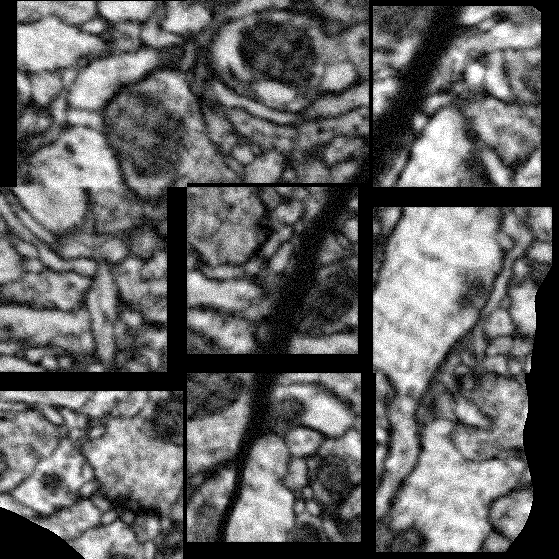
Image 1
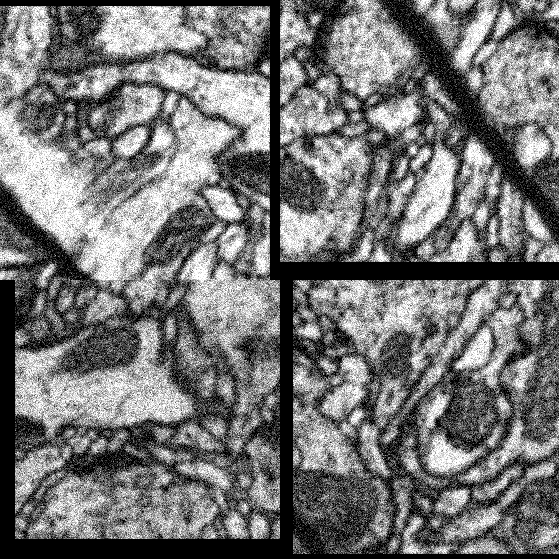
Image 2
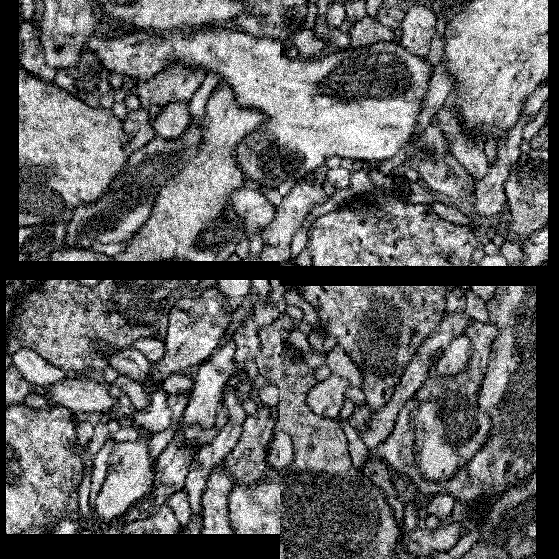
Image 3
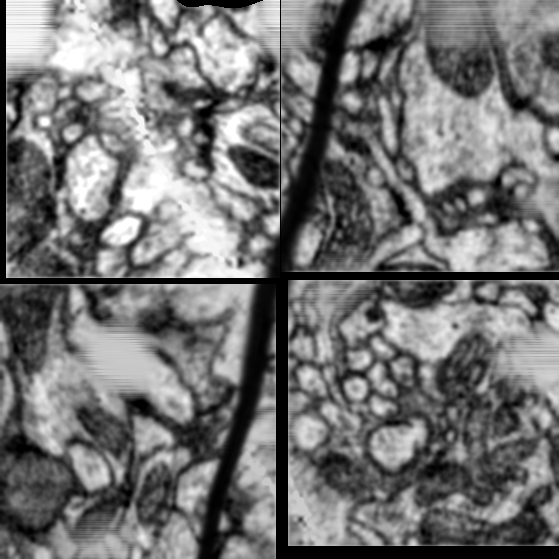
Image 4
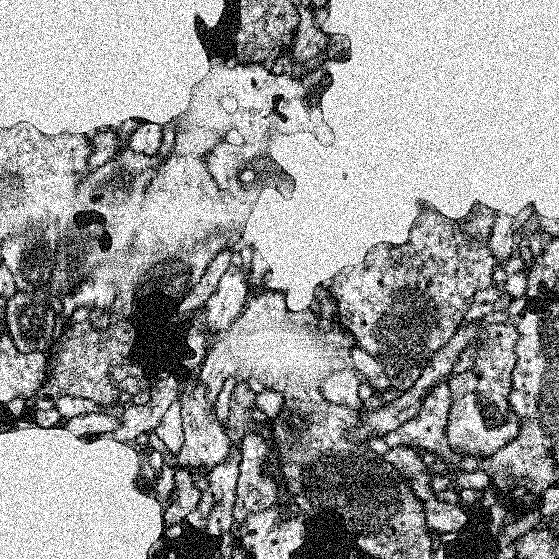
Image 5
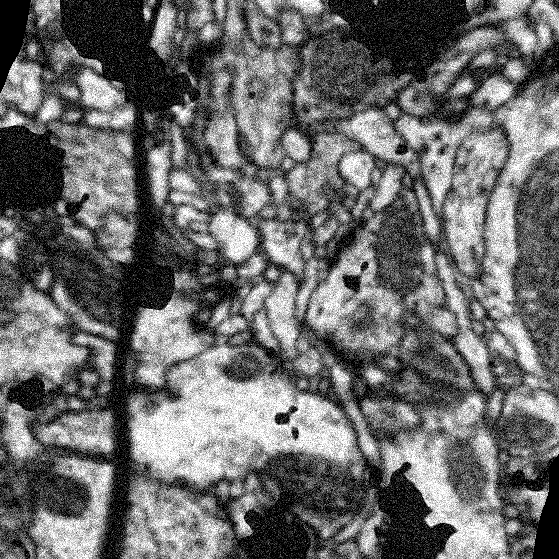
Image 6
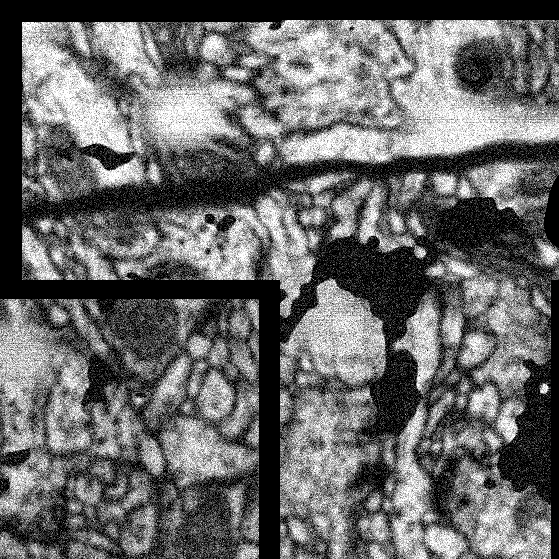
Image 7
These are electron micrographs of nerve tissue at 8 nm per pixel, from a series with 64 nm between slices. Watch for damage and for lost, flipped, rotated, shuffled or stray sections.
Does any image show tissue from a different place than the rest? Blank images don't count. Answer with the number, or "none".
4

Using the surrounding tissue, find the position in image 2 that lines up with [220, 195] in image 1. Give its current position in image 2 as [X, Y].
[541, 85]

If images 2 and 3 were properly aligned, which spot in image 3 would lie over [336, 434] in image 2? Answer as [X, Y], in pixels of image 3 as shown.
[331, 430]

